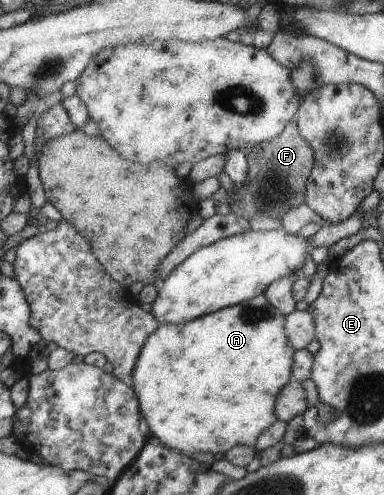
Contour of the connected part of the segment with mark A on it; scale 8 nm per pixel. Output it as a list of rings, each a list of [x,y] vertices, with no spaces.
[[[262,292],[251,300],[216,310],[206,316],[200,316],[188,324],[159,324],[159,329],[156,332],[152,332],[148,337],[148,341],[137,360],[136,369],[131,374],[134,381],[133,388],[136,390],[137,397],[140,400],[140,409],[149,425],[150,435],[158,437],[164,446],[187,455],[197,451],[210,451],[210,453],[218,455],[218,453],[225,454],[230,448],[240,444],[250,447],[255,446],[260,434],[278,420],[275,405],[280,393],[282,393],[282,389],[291,380],[293,355],[296,350],[288,341],[284,329],[286,316],[279,309],[276,309],[268,301],[265,292]]]

